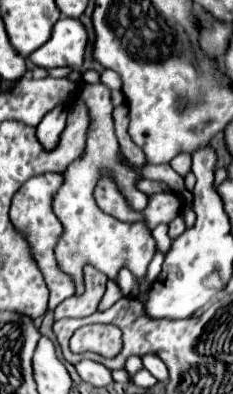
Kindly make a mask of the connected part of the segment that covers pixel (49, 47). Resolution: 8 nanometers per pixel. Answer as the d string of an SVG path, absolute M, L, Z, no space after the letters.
M62 17L52 31L52 37L30 55L34 65L52 67L80 67L84 63L84 51L88 45L88 31L80 19Z

